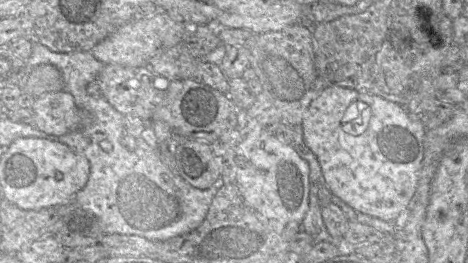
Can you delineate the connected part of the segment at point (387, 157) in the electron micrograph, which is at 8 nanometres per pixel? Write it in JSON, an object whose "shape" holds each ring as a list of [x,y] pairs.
{"shape":[[[340,86],[326,87],[312,101],[302,121],[306,145],[315,154],[324,184],[354,210],[392,222],[413,198],[424,158],[426,128],[403,106],[380,96]]]}

